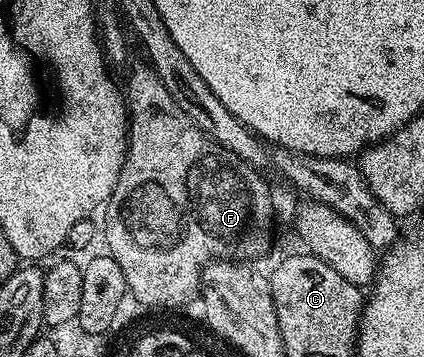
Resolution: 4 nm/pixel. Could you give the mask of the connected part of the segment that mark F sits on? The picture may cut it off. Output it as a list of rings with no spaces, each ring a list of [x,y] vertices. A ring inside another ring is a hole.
[[[141,62],[136,64],[128,72],[128,90],[126,88],[126,105],[130,123],[128,125],[128,155],[124,158],[124,165],[120,171],[118,182],[106,202],[104,212],[104,224],[102,220],[102,240],[108,243],[107,255],[122,266],[122,274],[131,281],[132,288],[135,288],[135,296],[132,300],[147,301],[149,304],[173,304],[176,301],[184,300],[189,293],[193,292],[196,285],[196,277],[208,264],[217,258],[231,258],[233,261],[248,262],[251,256],[260,256],[268,248],[268,243],[272,240],[272,192],[268,189],[268,184],[263,180],[261,173],[250,167],[238,154],[218,146],[207,136],[202,129],[194,126],[186,114],[170,98],[170,90],[162,86],[158,74],[152,69],[151,64]]]

